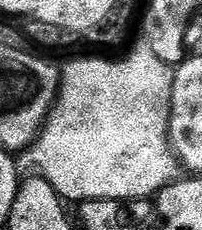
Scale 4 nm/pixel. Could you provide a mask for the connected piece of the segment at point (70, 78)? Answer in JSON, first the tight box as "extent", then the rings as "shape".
{"extent":[17,45,181,204],"shape":[[[140,45],[140,50],[132,52],[128,58],[123,58],[120,62],[110,62],[107,58],[75,58],[66,67],[61,70],[61,81],[59,84],[59,96],[55,99],[55,107],[51,110],[47,122],[43,126],[35,143],[28,149],[18,155],[17,165],[20,171],[34,171],[40,178],[44,178],[58,192],[59,197],[71,204],[88,202],[94,198],[145,198],[150,199],[152,196],[164,190],[168,182],[176,181],[181,174],[181,163],[175,157],[175,152],[171,148],[167,125],[171,122],[171,89],[175,75],[172,67],[166,66],[153,52],[146,46]]]}

